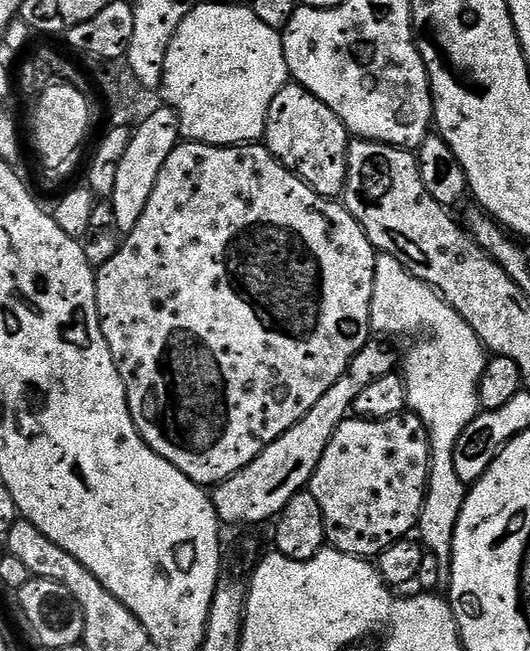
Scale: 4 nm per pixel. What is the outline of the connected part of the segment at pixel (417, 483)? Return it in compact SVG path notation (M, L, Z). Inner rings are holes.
M405 414L385 420L349 418L341 422L307 487L322 510L325 541L342 554L376 558L394 542L411 537L420 523L431 465L432 443L420 416Z

